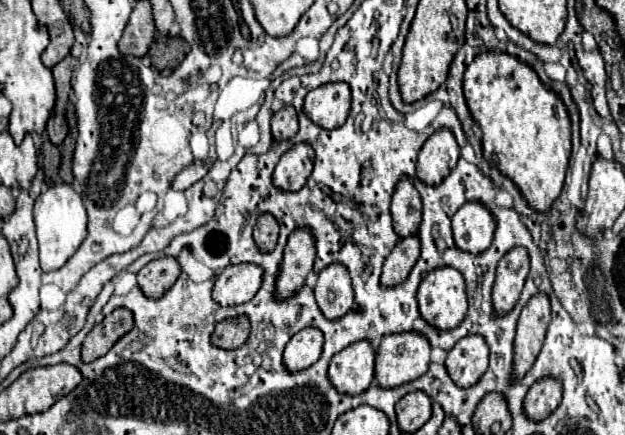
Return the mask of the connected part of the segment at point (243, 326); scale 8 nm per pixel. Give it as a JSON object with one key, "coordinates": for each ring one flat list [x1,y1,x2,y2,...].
{"coordinates":[[245,316,225,320,225,322,219,322,215,326,215,332,211,336,211,344,217,346,217,348,235,350,235,348,239,348,247,342,249,332,251,332,251,324]]}

